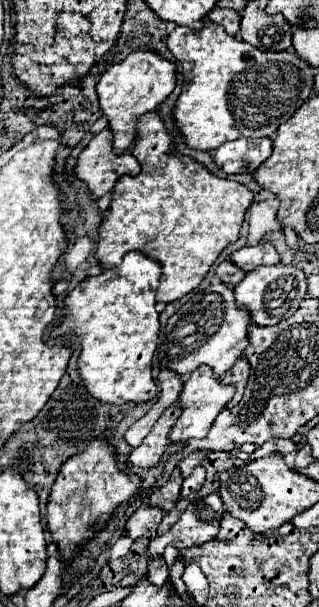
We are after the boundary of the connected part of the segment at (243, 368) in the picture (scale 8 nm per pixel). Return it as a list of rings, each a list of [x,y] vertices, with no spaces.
[[[239,358],[239,360],[233,364],[233,368],[227,370],[227,374],[221,378],[221,380],[225,380],[225,382],[233,382],[233,384],[237,386],[235,396],[233,396],[233,400],[229,400],[227,408],[233,408],[233,406],[241,400],[243,390],[245,390],[245,386],[247,386],[249,370],[251,370],[251,368],[249,368],[249,360],[247,360],[247,358]]]

